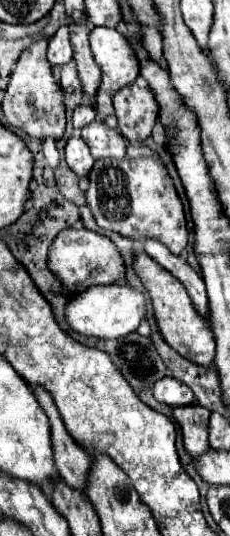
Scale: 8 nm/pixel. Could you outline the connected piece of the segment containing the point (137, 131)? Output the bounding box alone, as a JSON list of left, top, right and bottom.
[113,84,159,144]

